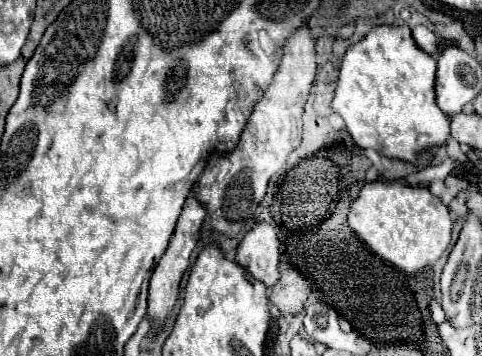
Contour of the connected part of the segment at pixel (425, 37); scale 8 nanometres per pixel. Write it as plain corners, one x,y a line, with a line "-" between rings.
416,26
416,28
412,30
412,36
414,36
416,44
418,44
424,52
436,54
436,36
434,36
434,32
432,32
430,28
426,28
426,26

